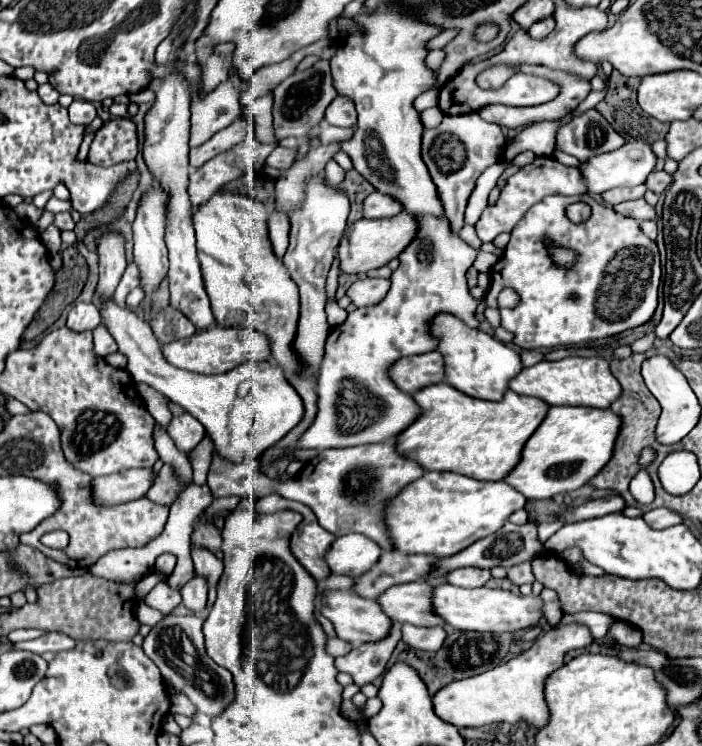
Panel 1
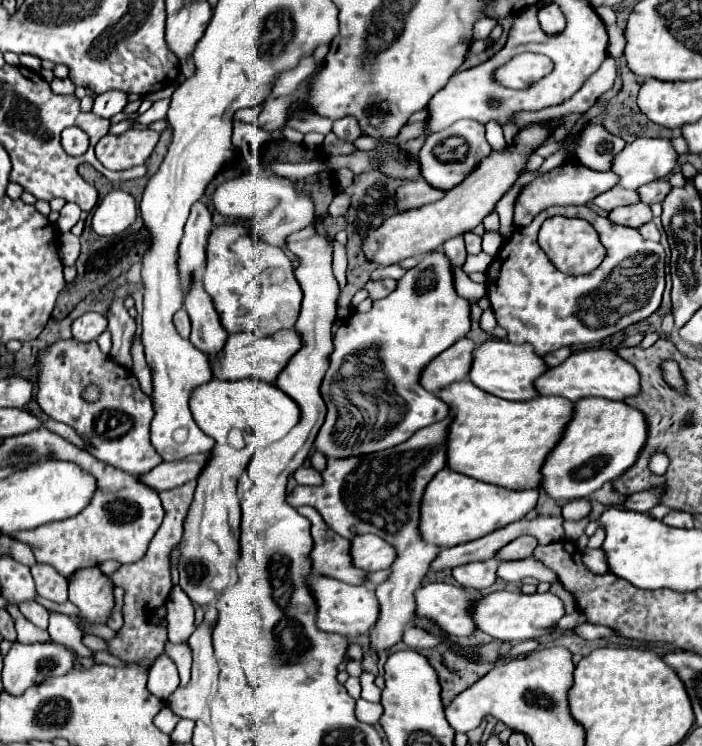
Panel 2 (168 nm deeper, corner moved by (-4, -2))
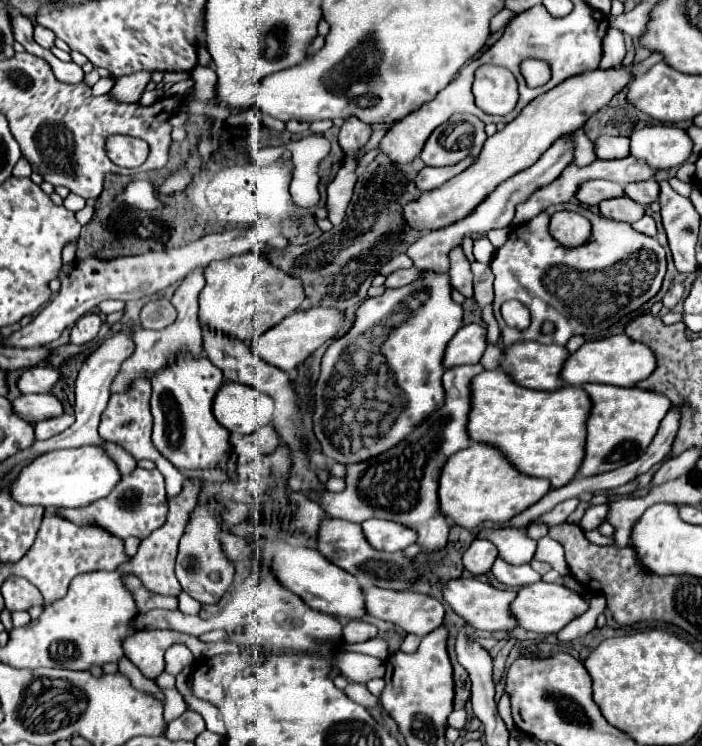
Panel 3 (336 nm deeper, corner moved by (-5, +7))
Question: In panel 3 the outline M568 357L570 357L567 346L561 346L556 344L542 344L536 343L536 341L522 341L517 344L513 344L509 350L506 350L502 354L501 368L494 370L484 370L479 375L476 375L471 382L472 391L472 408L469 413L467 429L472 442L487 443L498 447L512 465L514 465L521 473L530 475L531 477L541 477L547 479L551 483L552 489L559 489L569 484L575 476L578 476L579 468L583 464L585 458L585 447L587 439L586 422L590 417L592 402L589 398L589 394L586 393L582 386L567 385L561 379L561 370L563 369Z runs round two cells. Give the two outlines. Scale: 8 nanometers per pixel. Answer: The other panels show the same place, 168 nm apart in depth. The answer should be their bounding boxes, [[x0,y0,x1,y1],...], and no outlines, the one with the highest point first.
[[501,341,568,391],[467,368,592,489]]

